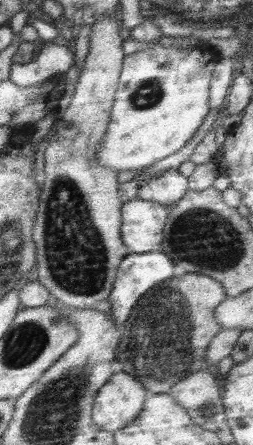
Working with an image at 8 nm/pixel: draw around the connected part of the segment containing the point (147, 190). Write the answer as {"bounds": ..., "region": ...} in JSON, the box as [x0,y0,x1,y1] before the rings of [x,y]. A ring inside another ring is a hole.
{"bounds":[137,169,191,206],"region":[[[166,169],[158,177],[140,184],[137,197],[160,202],[165,206],[174,205],[182,200],[191,188],[190,180],[190,177],[184,177],[184,173],[180,173],[180,169]]]}

